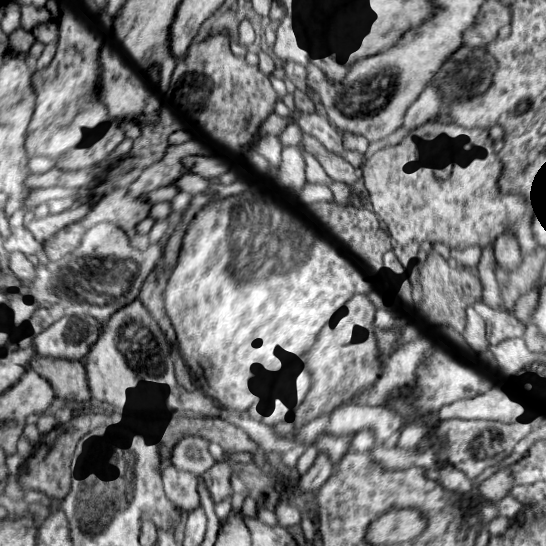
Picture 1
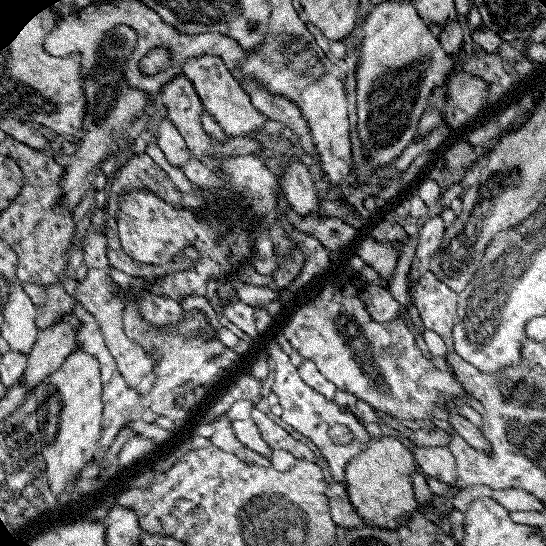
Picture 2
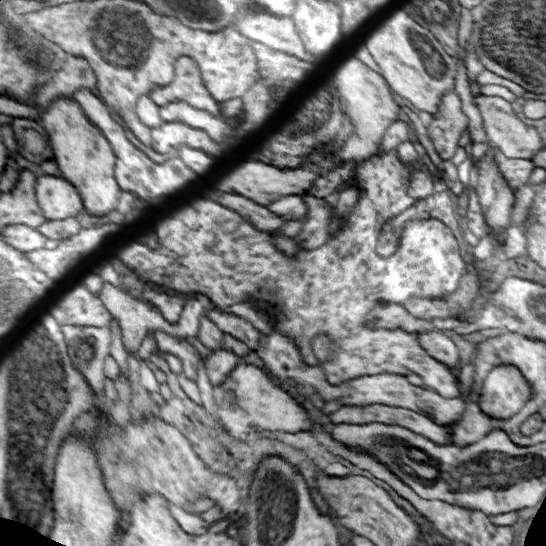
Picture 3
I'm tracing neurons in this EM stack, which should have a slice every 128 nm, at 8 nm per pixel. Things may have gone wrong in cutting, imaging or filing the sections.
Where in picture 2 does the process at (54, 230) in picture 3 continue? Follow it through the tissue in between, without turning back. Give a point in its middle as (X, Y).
(439, 437)

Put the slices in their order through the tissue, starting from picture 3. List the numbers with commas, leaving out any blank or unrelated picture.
3, 2, 1

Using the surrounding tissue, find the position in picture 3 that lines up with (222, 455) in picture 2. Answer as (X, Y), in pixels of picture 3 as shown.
(218, 91)

